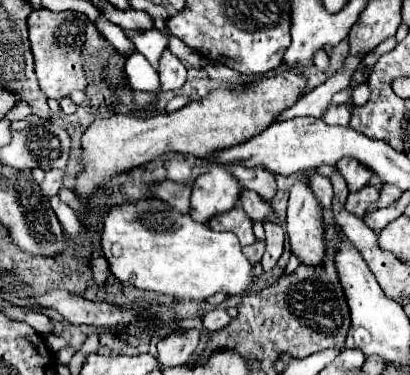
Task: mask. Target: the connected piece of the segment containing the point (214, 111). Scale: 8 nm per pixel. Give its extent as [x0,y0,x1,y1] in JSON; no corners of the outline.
[76,71,308,195]

